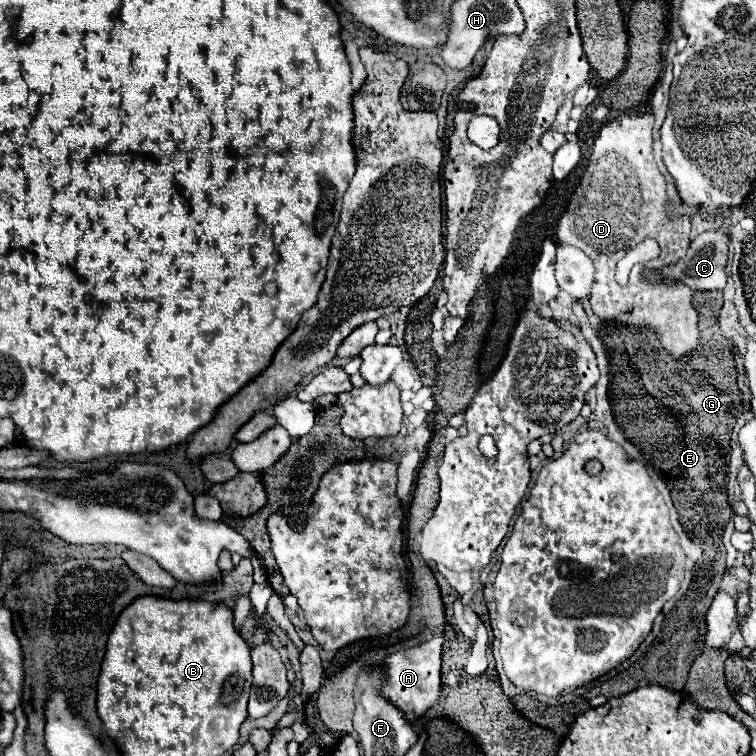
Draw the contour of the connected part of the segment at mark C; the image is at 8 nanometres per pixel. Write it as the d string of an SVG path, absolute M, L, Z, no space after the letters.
M703 232L691 242L685 258L669 264L665 268L659 268L655 272L645 268L643 278L651 280L651 282L667 282L667 286L671 286L671 284L687 284L693 292L695 290L723 290L725 284L727 284L727 272L725 272L727 242L729 242L727 234Z

